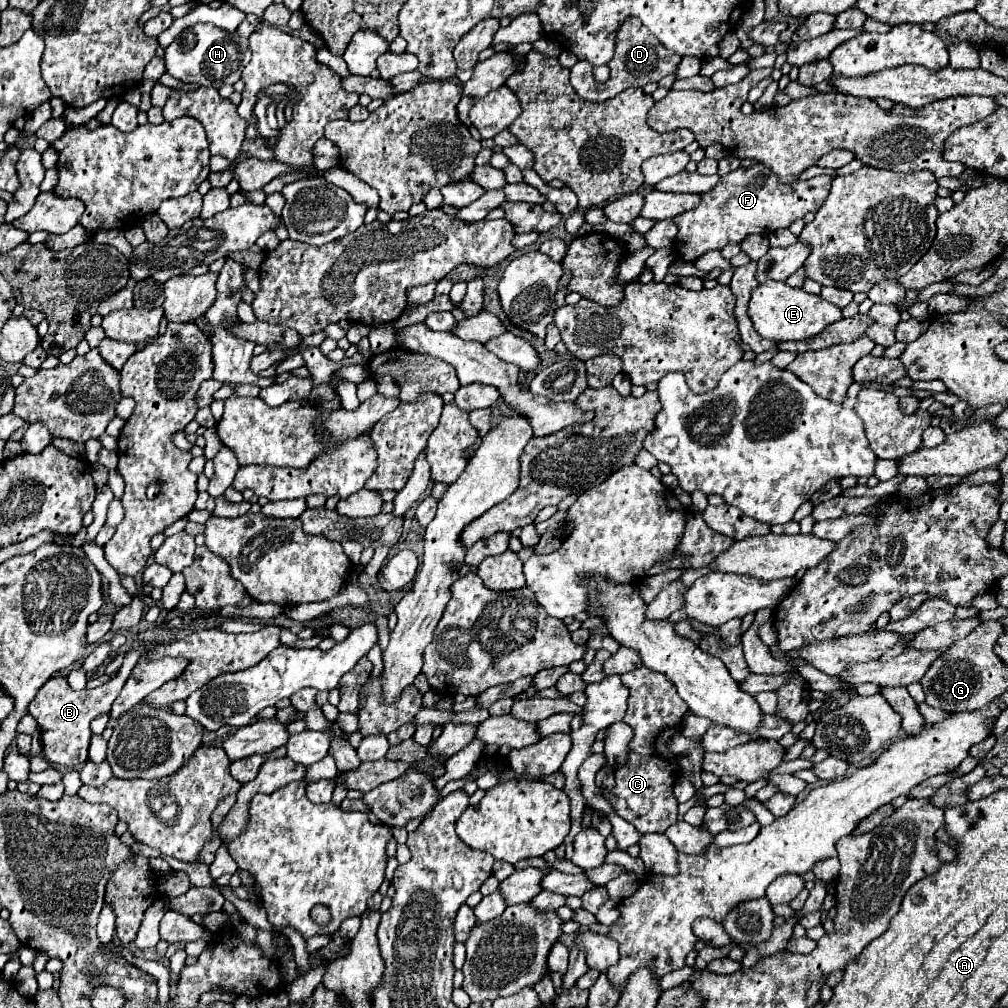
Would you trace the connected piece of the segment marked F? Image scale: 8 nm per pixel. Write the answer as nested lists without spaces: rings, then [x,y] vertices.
[[[759,163],[747,169],[739,167],[721,177],[713,191],[703,193],[703,203],[697,209],[673,217],[675,225],[679,227],[673,251],[679,259],[695,263],[701,255],[709,251],[721,251],[729,243],[741,243],[751,233],[769,235],[777,229],[785,229],[793,221],[803,219],[805,213],[815,213],[825,203],[829,189],[829,175],[813,177],[809,181],[795,181],[787,187],[779,187],[779,183],[775,183],[775,175],[767,167]]]

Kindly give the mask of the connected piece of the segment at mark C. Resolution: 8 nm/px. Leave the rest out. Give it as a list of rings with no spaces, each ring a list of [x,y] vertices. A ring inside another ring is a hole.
[[[647,667],[625,673],[623,685],[629,687],[629,707],[623,717],[633,727],[635,737],[631,741],[631,753],[625,767],[615,771],[615,789],[611,805],[615,811],[635,825],[639,833],[663,833],[671,823],[677,821],[677,801],[673,785],[680,775],[680,767],[673,753],[667,751],[665,743],[675,735],[683,723],[683,715],[689,709],[687,703],[677,695],[675,685],[663,673],[655,673]]]

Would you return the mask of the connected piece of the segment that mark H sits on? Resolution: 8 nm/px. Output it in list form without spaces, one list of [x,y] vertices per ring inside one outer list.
[[[197,23],[193,27],[187,27],[165,49],[165,69],[171,77],[179,79],[181,83],[197,83],[215,89],[223,85],[235,85],[241,79],[243,67],[249,61],[251,61],[251,51],[247,39],[239,37],[237,33],[227,33],[209,23]]]

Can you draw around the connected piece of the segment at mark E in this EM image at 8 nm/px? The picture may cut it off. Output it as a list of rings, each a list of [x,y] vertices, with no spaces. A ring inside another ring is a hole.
[[[767,281],[751,293],[749,317],[755,323],[755,329],[761,337],[775,343],[781,341],[803,341],[819,335],[827,325],[843,319],[843,313],[837,305],[819,299],[819,295],[805,293],[803,289],[789,287],[783,281]]]

